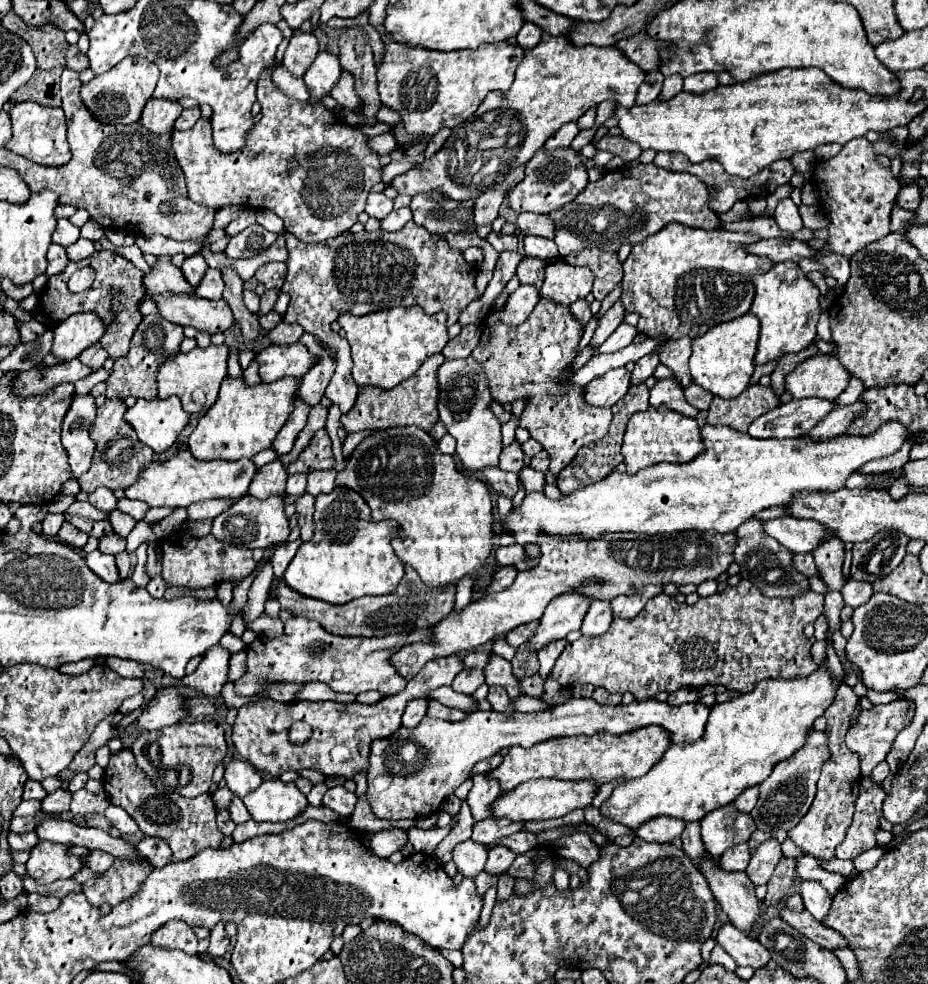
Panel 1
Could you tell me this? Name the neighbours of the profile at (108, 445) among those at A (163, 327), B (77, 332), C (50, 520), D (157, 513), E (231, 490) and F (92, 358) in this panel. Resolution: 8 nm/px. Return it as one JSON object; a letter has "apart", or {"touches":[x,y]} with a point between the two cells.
{"A":{"touches":[115,397]},"B":"apart","C":"apart","D":"apart","E":{"touches":[139,475]},"F":"apart"}

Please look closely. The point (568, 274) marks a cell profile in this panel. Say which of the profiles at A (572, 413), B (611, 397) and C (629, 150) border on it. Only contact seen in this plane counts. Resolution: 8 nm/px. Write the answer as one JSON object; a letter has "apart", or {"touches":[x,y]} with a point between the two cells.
{"A":{"touches":[554,301]},"B":"apart","C":"apart"}

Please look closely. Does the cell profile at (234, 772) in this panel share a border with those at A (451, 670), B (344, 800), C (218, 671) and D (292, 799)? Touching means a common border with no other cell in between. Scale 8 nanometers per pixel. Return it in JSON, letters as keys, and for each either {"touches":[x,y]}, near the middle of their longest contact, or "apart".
{"A":{"touches":[253,766]},"B":"apart","C":"apart","D":{"touches":[254,790]}}

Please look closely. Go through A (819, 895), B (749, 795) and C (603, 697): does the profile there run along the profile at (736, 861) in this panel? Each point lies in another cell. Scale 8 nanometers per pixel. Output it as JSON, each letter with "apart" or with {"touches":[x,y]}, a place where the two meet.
{"A":"apart","B":"apart","C":"apart"}

